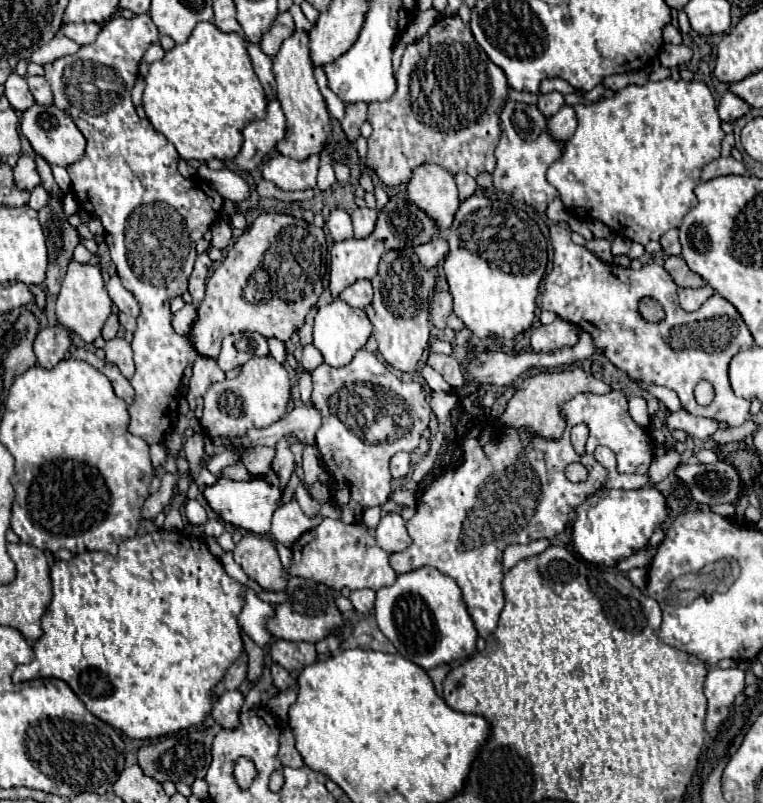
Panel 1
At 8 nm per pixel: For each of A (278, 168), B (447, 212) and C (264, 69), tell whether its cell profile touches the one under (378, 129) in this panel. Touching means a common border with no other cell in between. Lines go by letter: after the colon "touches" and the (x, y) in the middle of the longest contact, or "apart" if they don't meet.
A: apart
B: touches (432, 163)
C: apart

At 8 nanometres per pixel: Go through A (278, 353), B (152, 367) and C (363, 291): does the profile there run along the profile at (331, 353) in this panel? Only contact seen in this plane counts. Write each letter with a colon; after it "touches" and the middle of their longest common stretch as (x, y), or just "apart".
A: apart
B: apart
C: touches (350, 304)

